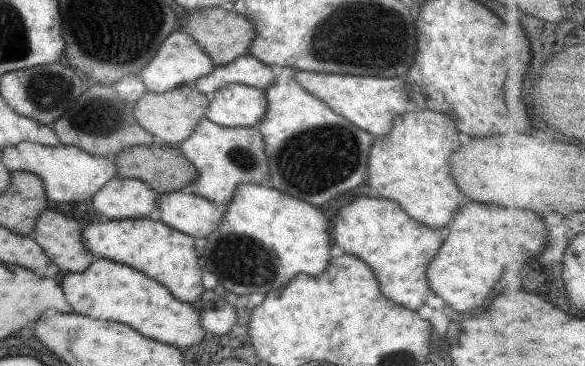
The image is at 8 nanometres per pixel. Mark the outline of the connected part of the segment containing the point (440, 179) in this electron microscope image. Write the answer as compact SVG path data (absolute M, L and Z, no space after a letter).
M409 109L392 121L387 135L372 137L367 161L367 189L394 201L412 220L432 229L446 227L461 203L461 193L450 174L449 158L459 147L457 128L447 114Z

